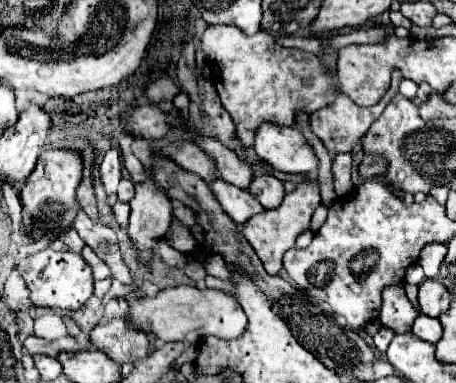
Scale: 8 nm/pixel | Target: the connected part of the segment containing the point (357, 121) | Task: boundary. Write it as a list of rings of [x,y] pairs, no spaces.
[[[393,71],[391,87],[389,87],[389,91],[385,93],[385,97],[383,97],[377,105],[367,107],[367,109],[357,107],[345,93],[339,93],[331,105],[327,105],[327,107],[317,109],[315,113],[311,113],[311,129],[313,129],[313,133],[323,141],[323,145],[327,147],[327,151],[333,153],[333,155],[343,153],[343,151],[351,151],[353,145],[357,143],[357,139],[361,139],[361,137],[367,133],[367,129],[371,127],[371,123],[383,113],[385,105],[397,95],[397,89],[399,89],[401,79],[403,79],[403,77],[401,77],[401,71]]]

